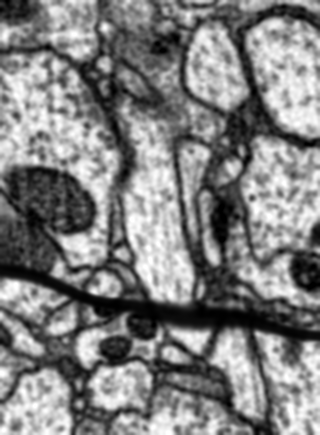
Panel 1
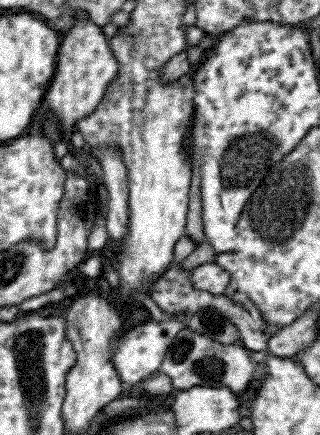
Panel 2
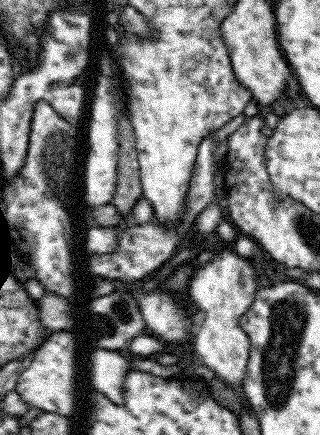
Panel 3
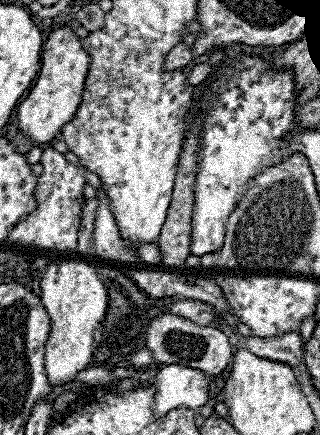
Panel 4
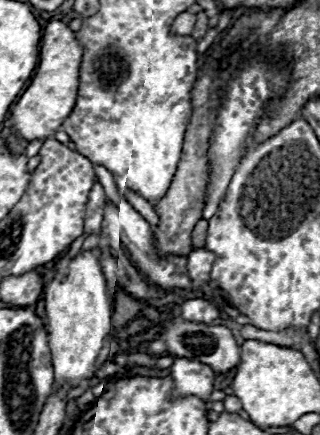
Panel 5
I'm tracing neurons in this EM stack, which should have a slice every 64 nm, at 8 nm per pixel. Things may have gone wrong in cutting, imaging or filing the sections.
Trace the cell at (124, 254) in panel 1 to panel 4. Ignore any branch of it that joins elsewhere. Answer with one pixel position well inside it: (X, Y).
(151, 253)

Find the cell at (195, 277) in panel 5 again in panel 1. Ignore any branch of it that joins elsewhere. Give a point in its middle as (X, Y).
(102, 289)

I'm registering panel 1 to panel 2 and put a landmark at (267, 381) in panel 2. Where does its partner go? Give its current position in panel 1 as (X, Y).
(59, 363)

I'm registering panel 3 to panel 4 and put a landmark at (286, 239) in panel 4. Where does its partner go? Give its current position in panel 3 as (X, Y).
(60, 182)

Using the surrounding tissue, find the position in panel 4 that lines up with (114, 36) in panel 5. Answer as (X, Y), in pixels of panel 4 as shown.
(115, 49)

